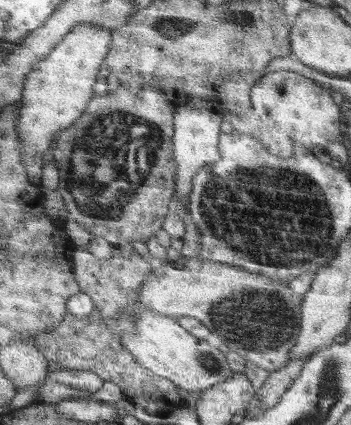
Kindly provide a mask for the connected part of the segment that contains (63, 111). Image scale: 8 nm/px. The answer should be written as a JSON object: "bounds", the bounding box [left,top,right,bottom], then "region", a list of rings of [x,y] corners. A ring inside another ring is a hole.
{"bounds":[18,22,111,183],"region":[[[81,22],[45,58],[33,65],[31,73],[28,73],[21,90],[18,134],[22,143],[21,163],[28,168],[31,183],[41,183],[41,153],[51,143],[53,133],[57,133],[57,129],[71,126],[89,106],[97,71],[103,59],[108,57],[111,40],[111,31],[107,28]]]}

